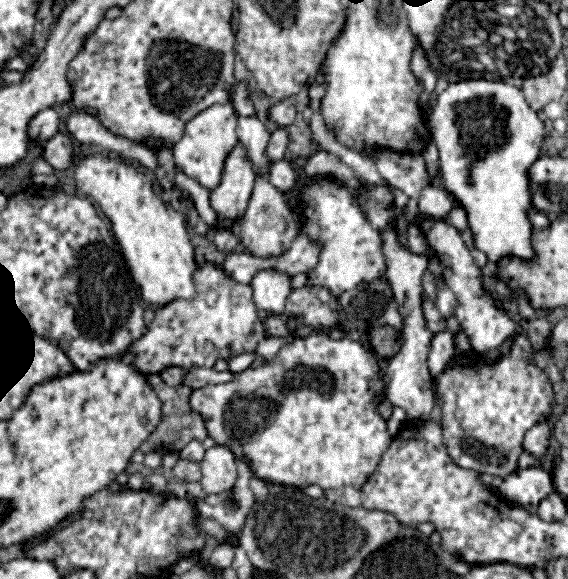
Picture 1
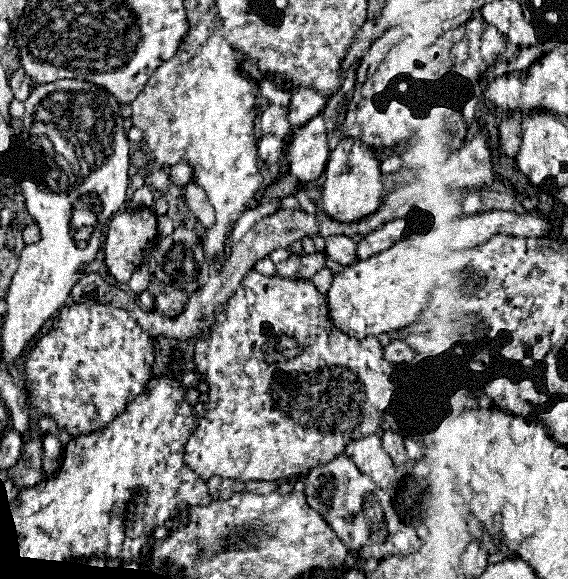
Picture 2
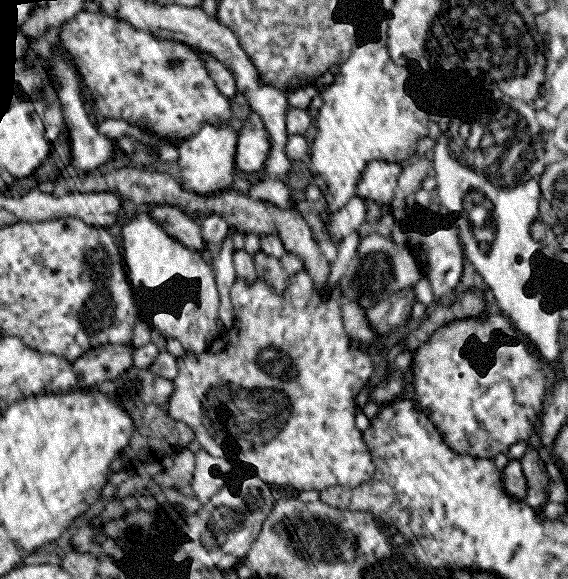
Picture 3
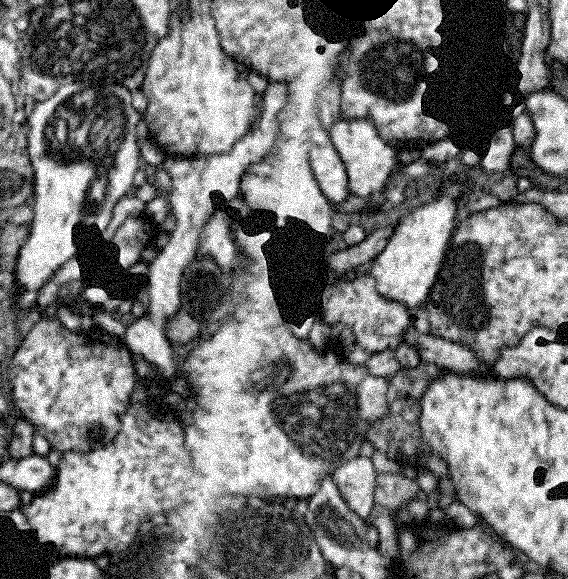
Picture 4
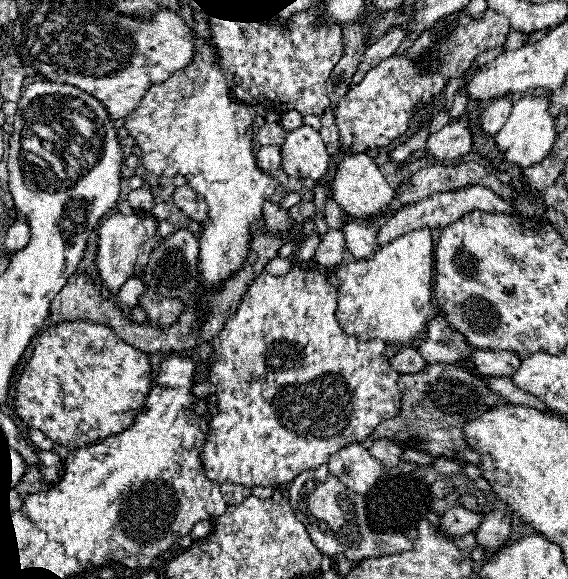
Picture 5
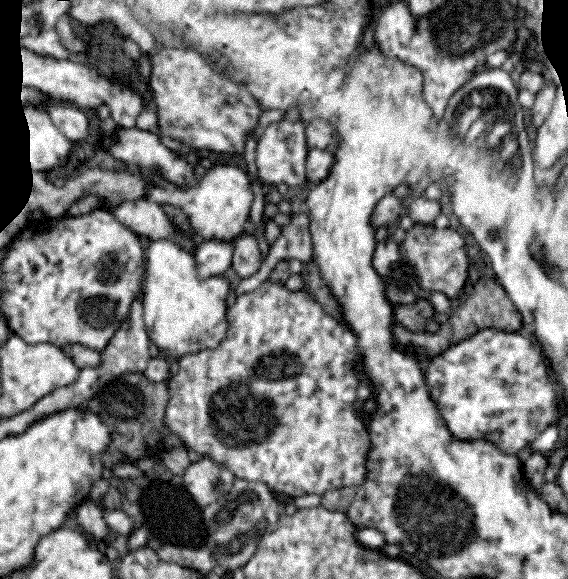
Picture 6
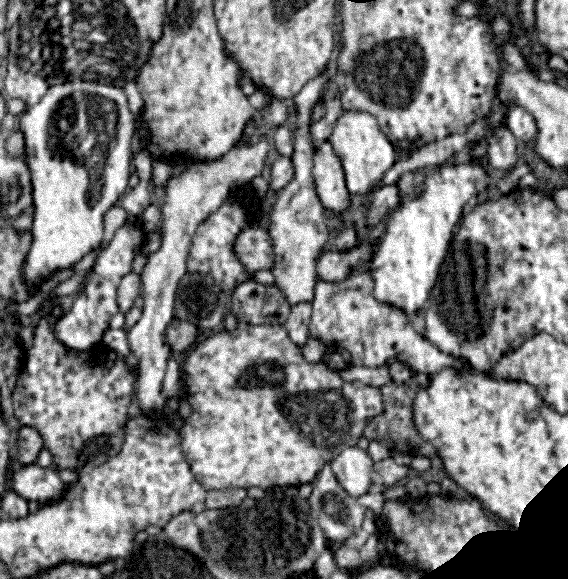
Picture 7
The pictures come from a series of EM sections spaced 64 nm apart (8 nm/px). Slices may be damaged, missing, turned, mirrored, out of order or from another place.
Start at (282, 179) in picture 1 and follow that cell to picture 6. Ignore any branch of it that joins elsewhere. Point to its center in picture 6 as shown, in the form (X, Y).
(319, 164)

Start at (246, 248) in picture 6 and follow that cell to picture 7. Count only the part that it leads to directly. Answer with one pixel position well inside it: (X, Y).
(297, 326)

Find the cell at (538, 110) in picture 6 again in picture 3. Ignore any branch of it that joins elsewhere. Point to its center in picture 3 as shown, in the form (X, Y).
(563, 82)

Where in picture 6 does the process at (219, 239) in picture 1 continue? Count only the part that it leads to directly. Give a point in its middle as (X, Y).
(213, 258)

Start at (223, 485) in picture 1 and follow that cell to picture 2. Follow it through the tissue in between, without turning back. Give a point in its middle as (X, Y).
(368, 455)

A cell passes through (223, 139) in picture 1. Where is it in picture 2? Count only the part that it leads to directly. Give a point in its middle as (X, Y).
(351, 187)

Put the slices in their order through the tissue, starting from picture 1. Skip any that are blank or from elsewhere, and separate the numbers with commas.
1, 7, 4, 3, 2, 5, 6

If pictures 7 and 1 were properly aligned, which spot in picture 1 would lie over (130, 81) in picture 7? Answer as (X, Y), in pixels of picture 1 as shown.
(437, 81)

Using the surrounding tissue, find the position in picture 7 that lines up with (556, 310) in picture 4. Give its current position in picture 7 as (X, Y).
(559, 317)

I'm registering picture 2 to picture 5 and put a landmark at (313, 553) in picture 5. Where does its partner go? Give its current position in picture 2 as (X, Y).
(337, 548)

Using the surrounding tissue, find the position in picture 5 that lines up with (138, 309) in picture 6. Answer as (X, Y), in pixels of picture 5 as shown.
(439, 304)

